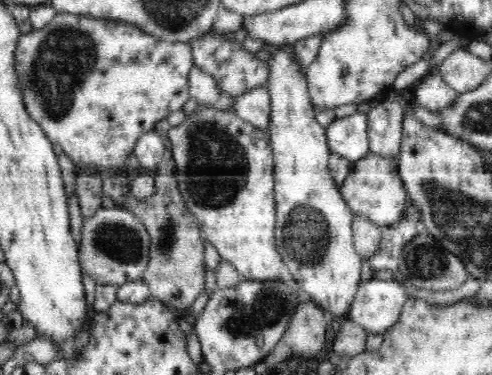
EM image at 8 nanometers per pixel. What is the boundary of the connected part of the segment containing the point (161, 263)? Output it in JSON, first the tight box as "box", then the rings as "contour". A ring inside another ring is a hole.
{"box":[103,174,205,313],"contour":[[[173,174],[155,176],[155,192],[144,201],[139,201],[131,194],[125,195],[124,182],[109,178],[103,182],[103,195],[119,203],[127,204],[143,224],[151,238],[149,260],[142,280],[148,284],[150,295],[165,306],[180,313],[189,308],[205,288],[205,242],[204,232],[193,212],[181,198],[177,190],[177,179]]]}

